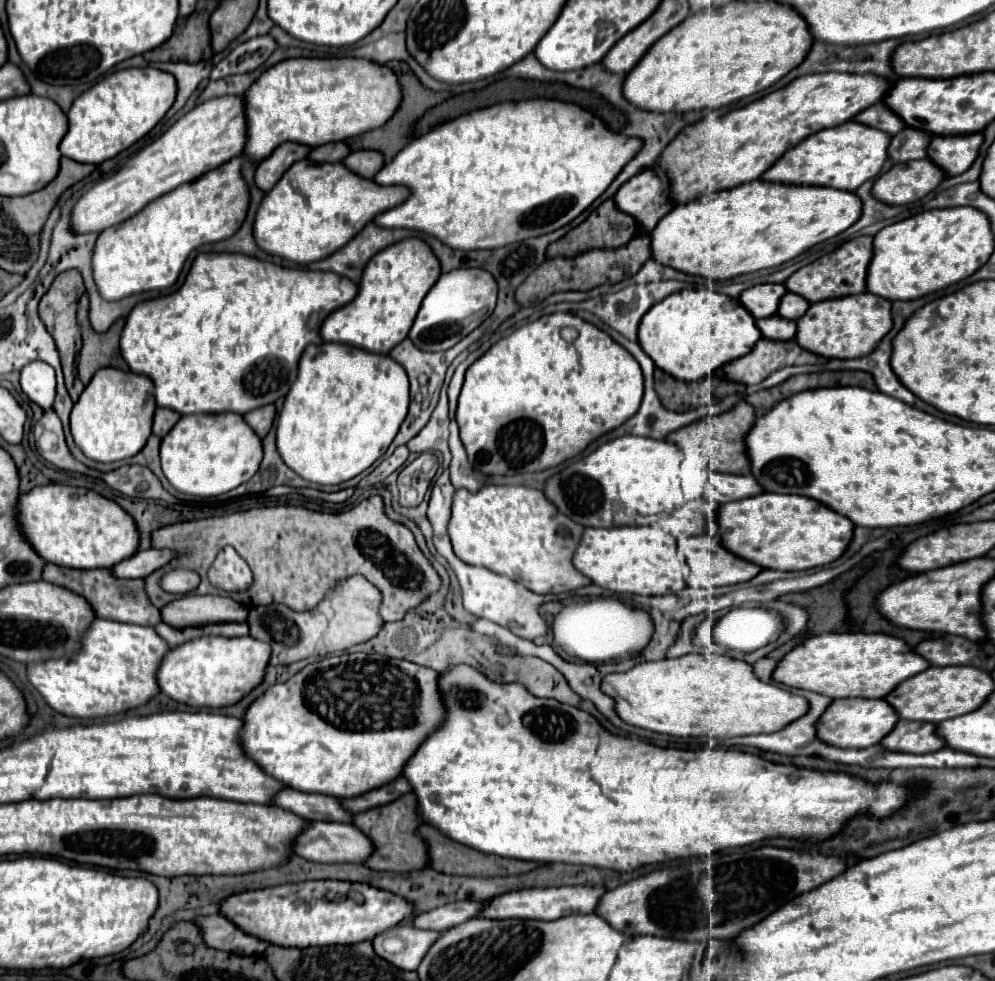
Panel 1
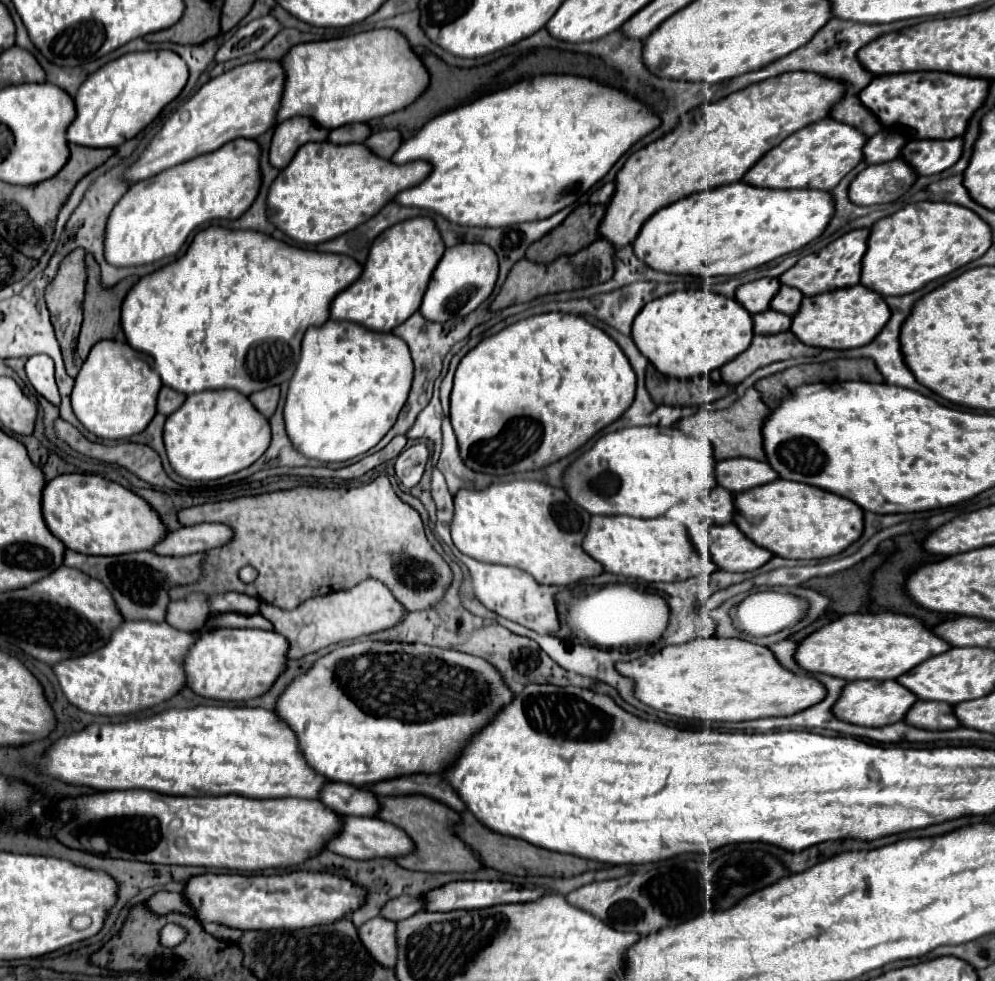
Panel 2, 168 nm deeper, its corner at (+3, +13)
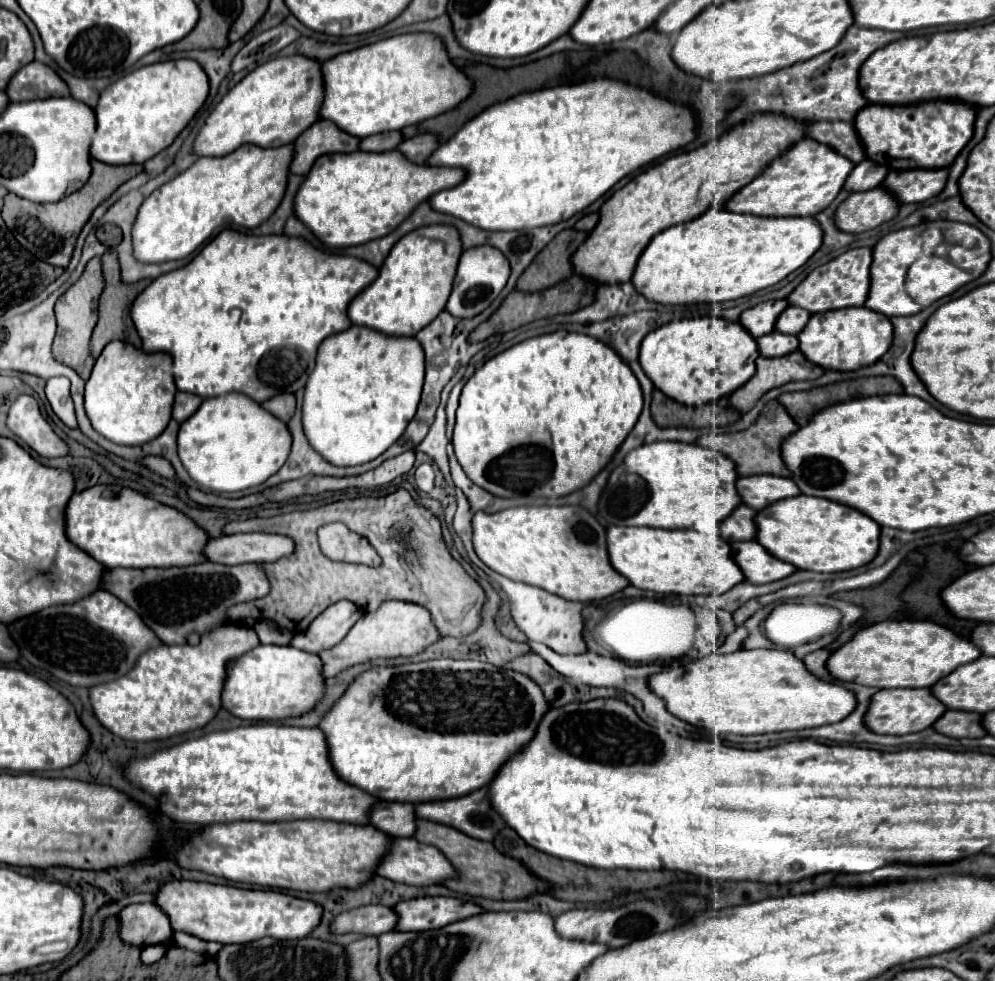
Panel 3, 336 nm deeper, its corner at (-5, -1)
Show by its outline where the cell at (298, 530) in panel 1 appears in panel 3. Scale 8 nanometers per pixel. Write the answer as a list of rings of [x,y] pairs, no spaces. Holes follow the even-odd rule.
[[[399,488],[383,498],[365,496],[305,512],[237,520],[229,522],[225,532],[287,534],[297,544],[297,550],[291,556],[271,564],[261,564],[271,580],[271,592],[265,598],[237,604],[229,610],[229,618],[273,620],[291,632],[305,632],[325,608],[339,600],[349,600],[367,612],[375,612],[387,600],[403,600],[425,606],[443,636],[463,638],[481,626],[481,610],[487,602],[483,588],[451,556],[447,544],[443,542],[439,518],[425,506],[417,504],[405,488]],[[331,522],[343,522],[349,530],[365,536],[381,554],[383,566],[369,568],[363,564],[335,564],[323,556],[317,544],[317,528]]]

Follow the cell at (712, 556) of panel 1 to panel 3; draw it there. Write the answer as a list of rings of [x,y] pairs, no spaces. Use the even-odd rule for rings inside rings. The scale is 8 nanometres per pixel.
[[[733,542],[731,544],[735,562],[739,564],[741,572],[745,574],[745,580],[751,580],[751,584],[767,584],[781,578],[791,576],[797,568],[789,562],[783,562],[775,556],[771,556],[759,542]]]

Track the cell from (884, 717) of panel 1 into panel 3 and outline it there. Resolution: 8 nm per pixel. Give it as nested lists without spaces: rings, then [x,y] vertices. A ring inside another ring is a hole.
[[[895,688],[895,690],[879,690],[873,700],[871,708],[865,716],[867,726],[877,734],[911,734],[921,732],[935,724],[945,714],[945,706],[941,700],[933,696],[929,688]]]

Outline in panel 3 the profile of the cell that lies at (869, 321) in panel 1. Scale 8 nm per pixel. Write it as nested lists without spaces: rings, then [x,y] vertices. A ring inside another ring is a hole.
[[[865,306],[861,308],[843,308],[843,310],[829,310],[821,314],[813,314],[797,334],[799,350],[811,360],[813,364],[821,366],[823,370],[835,372],[851,372],[865,366],[875,364],[891,346],[893,340],[893,324],[887,316],[873,312]]]

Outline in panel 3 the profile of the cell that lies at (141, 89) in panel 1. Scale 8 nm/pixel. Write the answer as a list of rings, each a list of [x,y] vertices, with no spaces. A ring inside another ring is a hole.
[[[191,58],[143,66],[101,92],[91,156],[105,164],[143,164],[169,148],[209,96],[209,78]]]

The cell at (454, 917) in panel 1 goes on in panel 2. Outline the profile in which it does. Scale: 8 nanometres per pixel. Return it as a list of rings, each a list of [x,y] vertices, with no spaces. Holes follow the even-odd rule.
[[[395,898],[395,900],[385,904],[381,916],[387,918],[387,920],[399,922],[399,920],[407,920],[413,914],[423,912],[423,910],[425,910],[425,900],[423,898]]]

